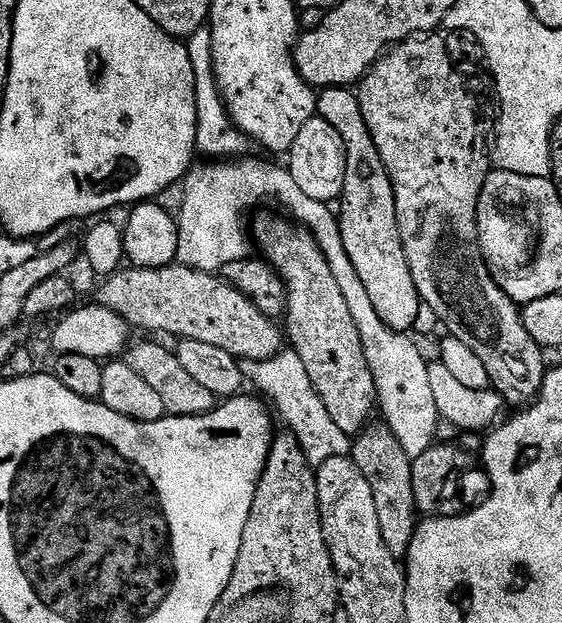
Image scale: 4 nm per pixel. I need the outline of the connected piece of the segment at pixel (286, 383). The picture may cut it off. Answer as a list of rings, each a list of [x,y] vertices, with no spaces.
[[[285,348],[265,361],[240,361],[240,372],[248,385],[253,386],[266,399],[271,398],[272,407],[279,410],[288,431],[299,440],[304,455],[313,469],[317,469],[327,460],[346,458],[352,453],[352,437],[336,427],[328,415],[323,400],[311,382],[311,376],[304,367],[303,360],[292,348]]]

